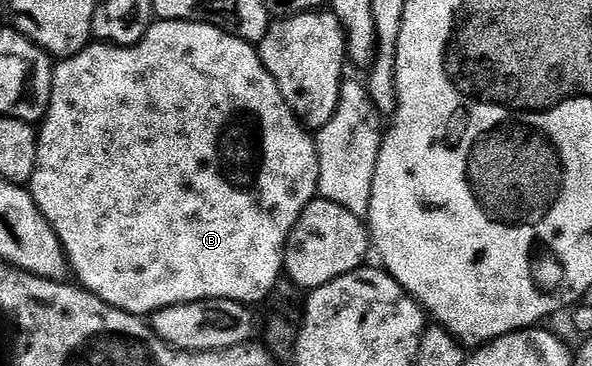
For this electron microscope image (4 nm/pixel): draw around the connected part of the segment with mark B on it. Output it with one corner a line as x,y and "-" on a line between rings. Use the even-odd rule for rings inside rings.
161,19
153,22
147,33
144,34
144,38
132,47
113,47
110,43
96,41
85,47
83,51
79,51
77,55
71,55
69,59
59,60
54,67
54,85
52,86
52,96
50,97
50,109
39,124
38,134
40,137
38,141
38,161
32,174
30,190
38,209
46,217
46,221
50,221
50,225
56,230
56,235
62,241
74,279
76,275
75,282
83,287
85,291
94,293
99,299
109,303
111,307
117,307
131,315
151,317
157,311
167,307
193,303
194,301
206,301
207,299
236,299
239,303
247,303
249,305
263,304
267,300
268,294
276,288
276,284
281,282
282,272
284,271
284,251
288,248
288,238
298,221
298,217
302,217
306,205
310,205
318,195
319,159
316,152
316,140
310,134
309,128
305,127
296,118
296,115
290,109
290,105
286,105
286,97
282,97
282,89
278,89
274,77
270,77
266,65
262,65
259,50
244,39
234,37
209,23

